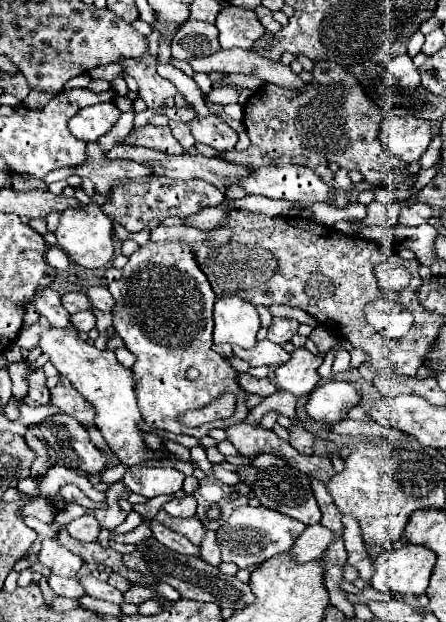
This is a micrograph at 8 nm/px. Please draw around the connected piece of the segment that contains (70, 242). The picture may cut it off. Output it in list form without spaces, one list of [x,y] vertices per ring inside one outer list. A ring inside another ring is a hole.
[[[96,203],[86,205],[82,209],[68,209],[62,213],[60,225],[56,229],[56,239],[58,245],[64,249],[64,253],[78,265],[82,267],[106,267],[106,263],[110,263],[112,255],[114,255],[114,247],[112,247],[112,221],[100,211],[100,207]]]

